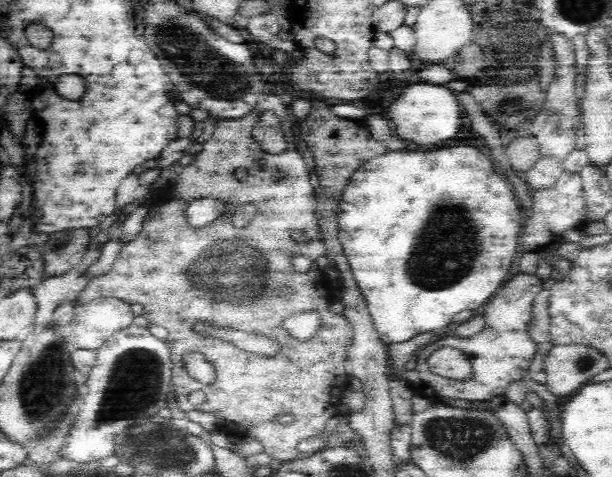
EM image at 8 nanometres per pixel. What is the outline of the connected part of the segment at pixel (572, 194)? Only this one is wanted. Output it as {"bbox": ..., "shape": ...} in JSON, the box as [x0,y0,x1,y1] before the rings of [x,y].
{"bbox":[520,173,586,253],"shape":[[[562,173],[562,177],[556,181],[556,185],[552,189],[532,191],[532,215],[530,215],[530,219],[524,219],[520,249],[524,253],[544,251],[548,245],[560,241],[568,229],[584,229],[582,227],[582,223],[586,219],[584,201],[586,201],[584,183],[578,173]]]}

